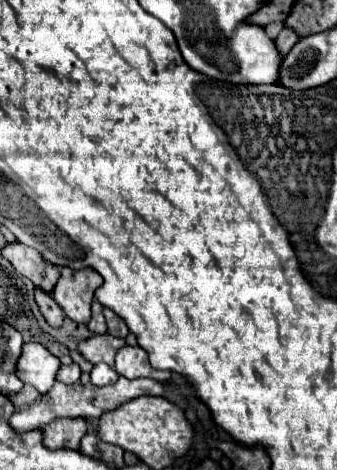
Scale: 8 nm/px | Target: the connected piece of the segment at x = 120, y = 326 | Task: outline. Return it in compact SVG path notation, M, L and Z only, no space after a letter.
M105 309L105 317L107 317L107 333L109 335L119 337L119 339L125 339L129 335L129 329L127 329L127 323L123 317L119 317L111 309Z

